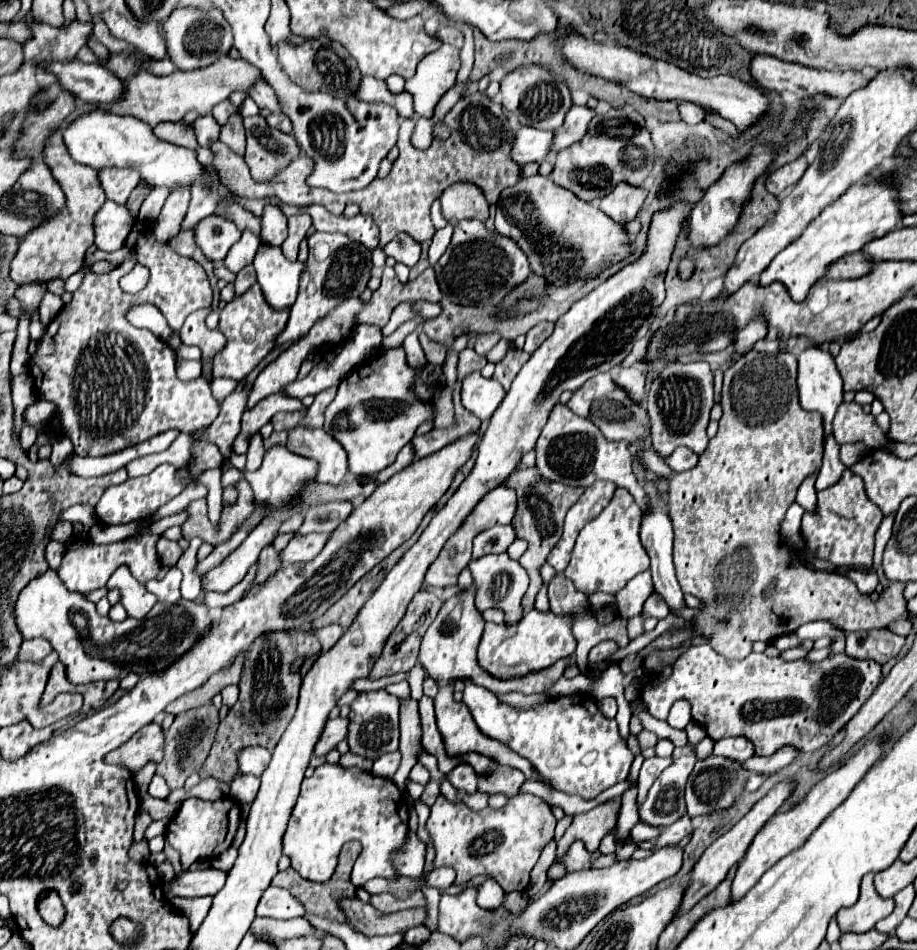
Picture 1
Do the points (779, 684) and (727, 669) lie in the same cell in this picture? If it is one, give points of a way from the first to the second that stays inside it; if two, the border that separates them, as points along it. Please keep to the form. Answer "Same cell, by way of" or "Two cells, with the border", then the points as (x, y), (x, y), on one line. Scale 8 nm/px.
Same cell, by way of (770, 689)

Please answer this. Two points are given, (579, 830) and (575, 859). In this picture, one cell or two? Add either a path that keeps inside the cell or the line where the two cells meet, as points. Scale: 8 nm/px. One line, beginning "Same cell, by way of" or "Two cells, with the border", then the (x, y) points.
Two cells, with the border (561, 863), (570, 846), (577, 842), (583, 843), (583, 847), (586, 847), (589, 853), (598, 851)

